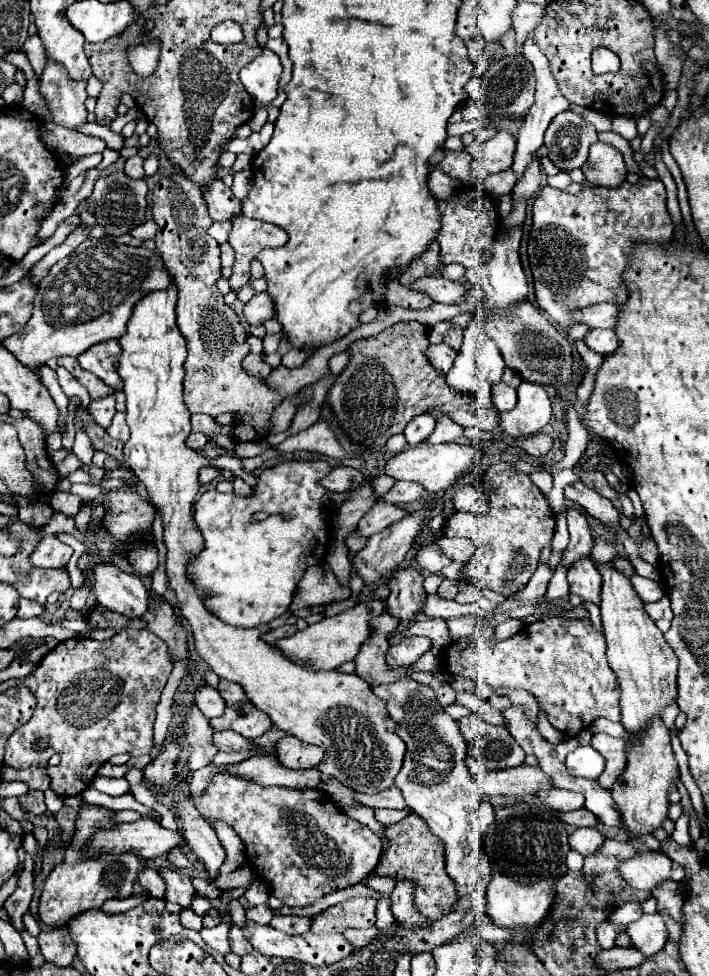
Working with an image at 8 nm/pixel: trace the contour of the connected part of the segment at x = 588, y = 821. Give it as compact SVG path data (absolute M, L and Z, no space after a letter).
M580 808L580 810L576 810L576 812L568 812L568 814L560 814L558 818L562 818L566 824L576 826L576 828L582 828L582 826L586 826L586 828L590 828L590 826L600 828L598 818L596 818L592 812L588 812L586 808Z

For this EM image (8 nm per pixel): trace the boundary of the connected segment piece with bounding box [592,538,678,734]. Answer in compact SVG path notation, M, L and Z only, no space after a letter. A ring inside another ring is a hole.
M596 540L592 548L592 560L598 566L604 584L602 584L602 624L604 638L608 644L606 656L612 672L620 684L620 710L622 710L622 726L628 734L640 734L644 726L654 716L660 716L662 710L676 698L676 670L678 658L672 648L666 644L662 632L656 628L654 620L646 614L644 602L638 598L636 590L628 576L620 574L610 566L616 558L618 546L612 540Z

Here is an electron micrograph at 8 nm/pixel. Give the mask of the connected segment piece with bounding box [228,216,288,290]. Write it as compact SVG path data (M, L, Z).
M236 216L230 232L230 246L234 248L234 266L230 286L240 290L250 280L250 262L264 248L280 248L288 240L288 234L260 220L250 220L246 216Z

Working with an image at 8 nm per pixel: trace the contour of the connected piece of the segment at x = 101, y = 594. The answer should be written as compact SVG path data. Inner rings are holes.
M114 564L96 566L94 590L104 608L126 618L140 618L148 610L148 590L144 582Z

